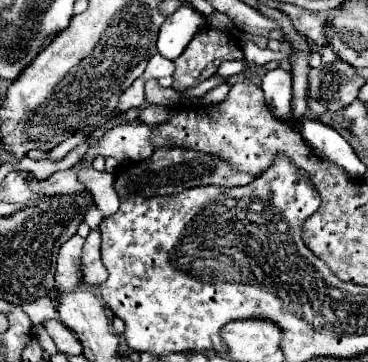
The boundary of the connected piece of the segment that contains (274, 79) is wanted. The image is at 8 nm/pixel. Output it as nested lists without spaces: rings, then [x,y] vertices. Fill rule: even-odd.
[[[268,70],[262,78],[262,90],[264,90],[264,98],[268,102],[268,108],[272,110],[272,114],[278,120],[292,120],[292,76],[282,70]]]

